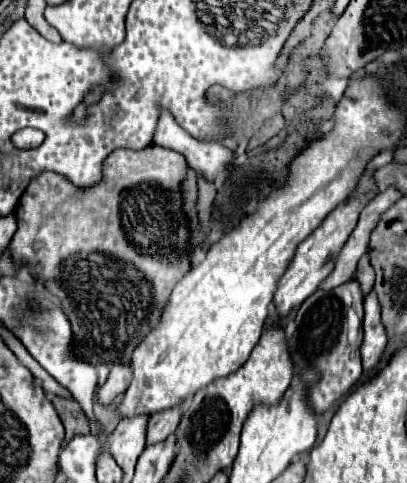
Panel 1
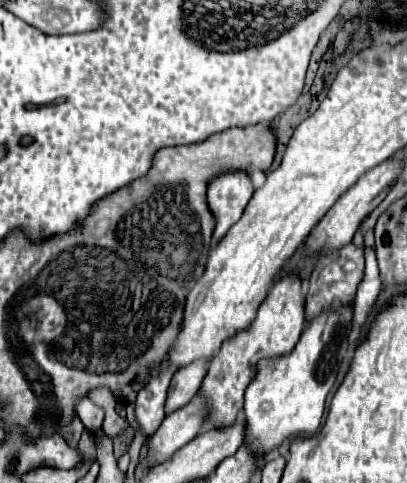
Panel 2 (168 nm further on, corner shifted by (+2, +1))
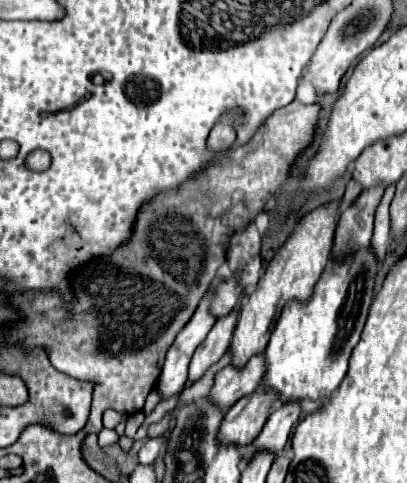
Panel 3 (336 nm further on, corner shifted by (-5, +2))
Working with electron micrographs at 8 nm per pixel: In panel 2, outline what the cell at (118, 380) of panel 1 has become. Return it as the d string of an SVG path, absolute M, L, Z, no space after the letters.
M85 398L85 400L81 400L81 402L77 404L77 414L79 414L79 418L81 418L81 422L85 424L87 430L101 428L101 424L103 424L103 416L105 416L103 408L95 406L89 398Z

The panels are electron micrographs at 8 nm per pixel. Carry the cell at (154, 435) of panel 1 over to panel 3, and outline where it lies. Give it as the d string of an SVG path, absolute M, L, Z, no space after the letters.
M240 305L234 313L218 319L212 327L212 331L208 333L208 337L204 339L204 343L196 349L192 361L190 361L190 371L188 371L188 381L200 381L206 371L216 365L220 361L220 357L228 351L230 347L230 339L232 339L232 329L236 325L236 315L240 311Z

